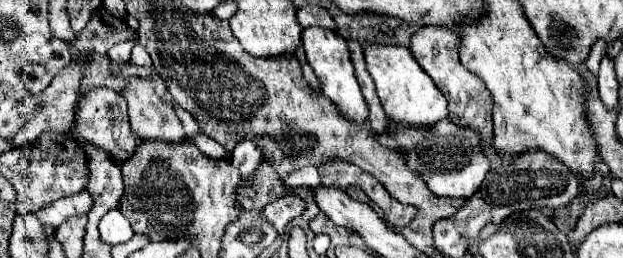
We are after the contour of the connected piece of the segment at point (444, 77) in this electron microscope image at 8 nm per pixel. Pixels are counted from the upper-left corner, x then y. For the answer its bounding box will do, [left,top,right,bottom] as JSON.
[409,26,493,144]

